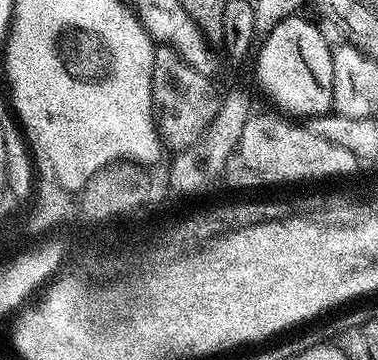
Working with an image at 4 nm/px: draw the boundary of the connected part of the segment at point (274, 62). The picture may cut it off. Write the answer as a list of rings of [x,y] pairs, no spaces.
[[[293,17],[276,25],[264,37],[258,53],[258,83],[262,91],[282,111],[303,117],[331,114],[332,57],[331,44],[326,44],[322,31],[314,23]]]

